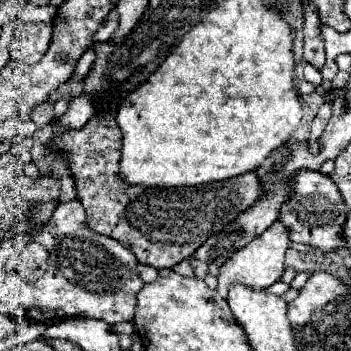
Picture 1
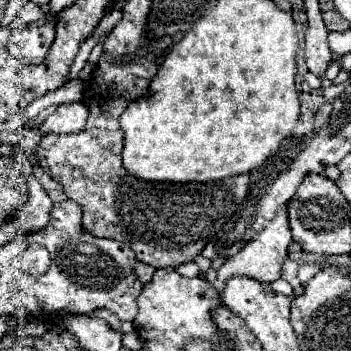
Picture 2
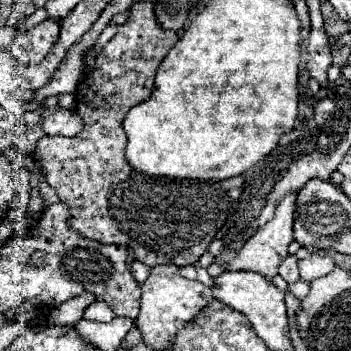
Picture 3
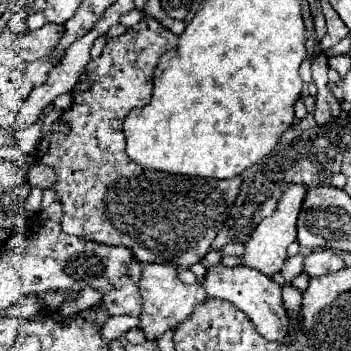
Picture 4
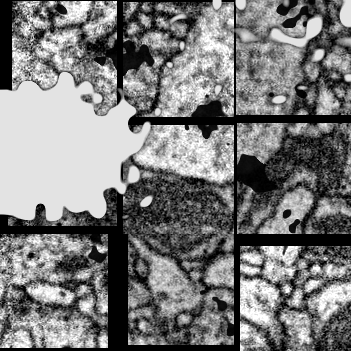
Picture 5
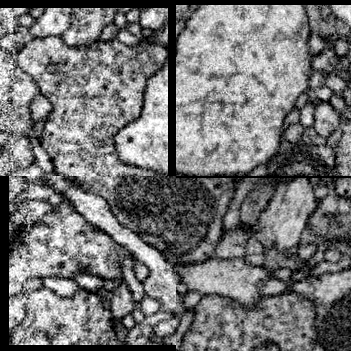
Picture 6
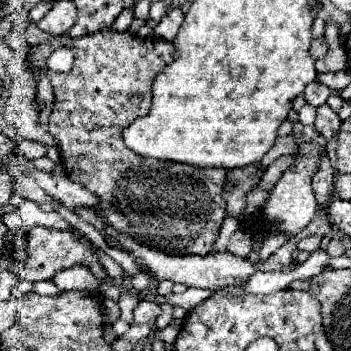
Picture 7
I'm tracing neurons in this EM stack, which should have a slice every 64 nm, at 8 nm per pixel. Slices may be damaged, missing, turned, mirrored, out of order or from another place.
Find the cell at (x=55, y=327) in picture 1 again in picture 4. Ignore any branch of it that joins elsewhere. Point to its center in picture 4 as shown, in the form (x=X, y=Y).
(x=115, y=326)

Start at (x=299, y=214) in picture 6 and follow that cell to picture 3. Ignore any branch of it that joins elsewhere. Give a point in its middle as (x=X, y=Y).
(x=265, y=252)

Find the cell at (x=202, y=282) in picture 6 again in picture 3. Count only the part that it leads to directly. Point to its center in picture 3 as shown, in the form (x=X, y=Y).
(x=248, y=293)

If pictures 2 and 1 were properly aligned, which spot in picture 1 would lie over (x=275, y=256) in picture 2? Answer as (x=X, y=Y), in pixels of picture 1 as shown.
(x=275, y=256)

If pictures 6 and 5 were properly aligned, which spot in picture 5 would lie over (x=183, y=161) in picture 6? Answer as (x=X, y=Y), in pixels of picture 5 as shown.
(x=189, y=163)

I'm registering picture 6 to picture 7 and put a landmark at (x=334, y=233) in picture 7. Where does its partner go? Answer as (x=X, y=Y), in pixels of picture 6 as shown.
(x=334, y=235)

